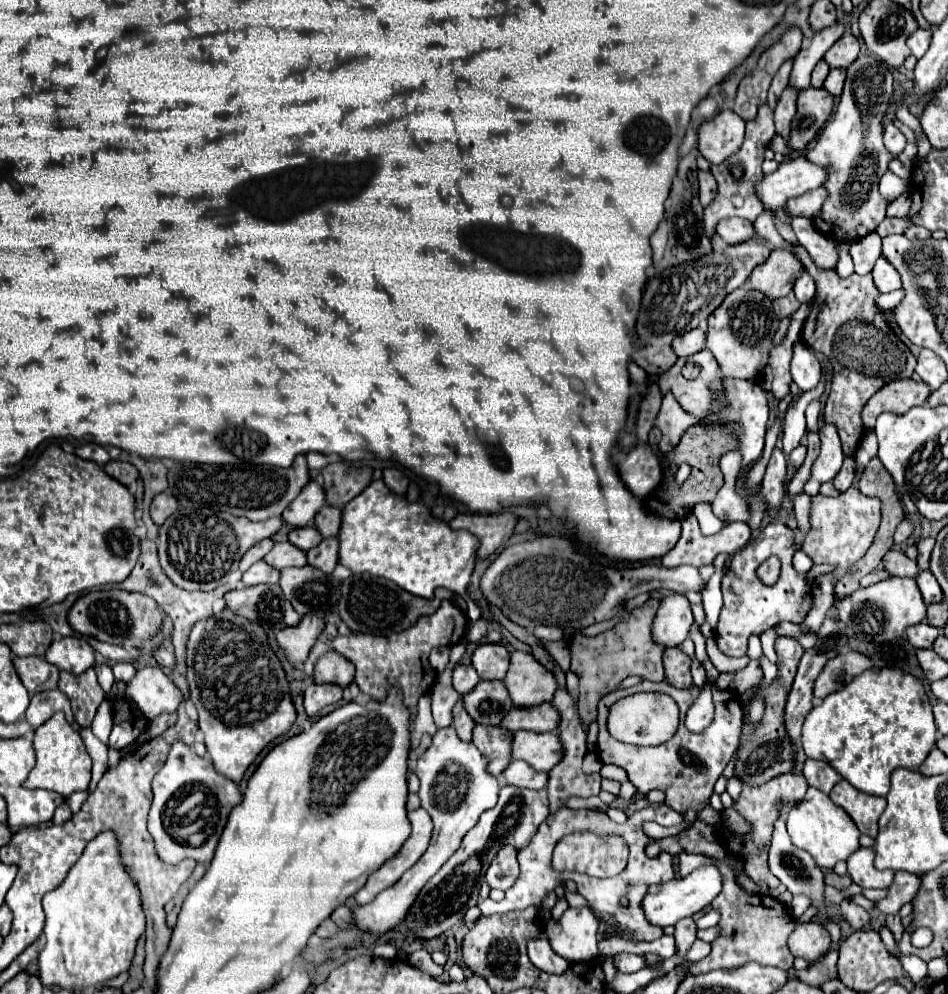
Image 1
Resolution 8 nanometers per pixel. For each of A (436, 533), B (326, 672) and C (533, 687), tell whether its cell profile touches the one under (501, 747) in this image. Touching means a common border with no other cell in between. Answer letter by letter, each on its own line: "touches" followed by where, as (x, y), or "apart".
A: apart
B: apart
C: apart

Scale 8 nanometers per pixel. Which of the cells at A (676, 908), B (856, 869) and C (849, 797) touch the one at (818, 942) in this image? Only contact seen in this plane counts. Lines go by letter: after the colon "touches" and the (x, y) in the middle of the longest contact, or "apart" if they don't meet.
A: apart
B: apart
C: apart

